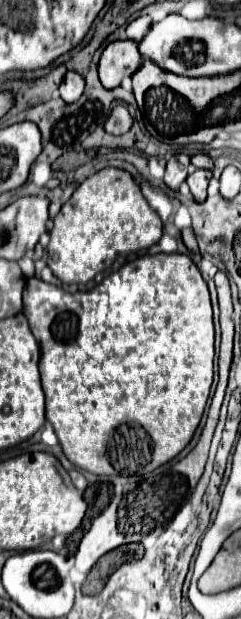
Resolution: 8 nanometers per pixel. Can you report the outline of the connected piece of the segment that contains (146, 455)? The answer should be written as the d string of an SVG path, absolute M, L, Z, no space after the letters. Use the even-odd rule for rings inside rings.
M144 254L134 262L122 266L118 272L104 278L90 292L66 292L54 284L48 284L40 278L30 278L24 290L24 316L30 322L30 330L40 344L39 371L42 374L42 388L46 394L46 420L54 426L54 432L60 440L60 446L66 458L92 474L118 474L118 476L136 476L156 470L158 466L176 458L192 440L200 418L204 414L210 386L213 381L214 365L214 322L212 322L212 304L207 283L200 270L186 254Z

